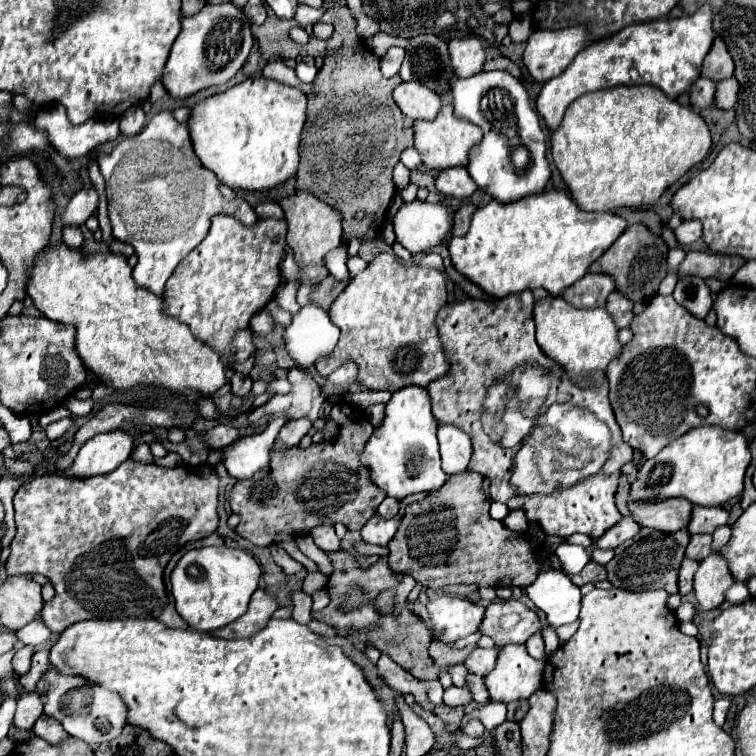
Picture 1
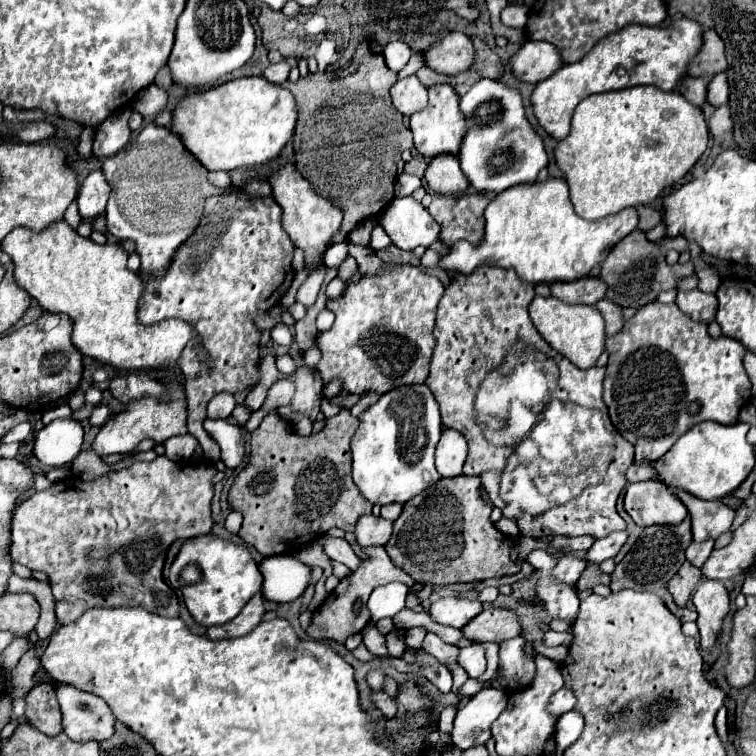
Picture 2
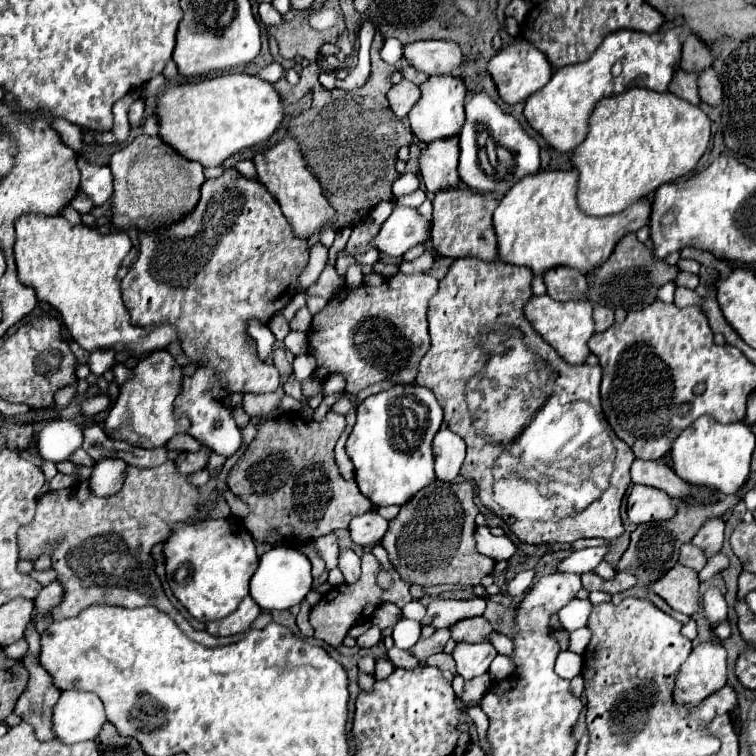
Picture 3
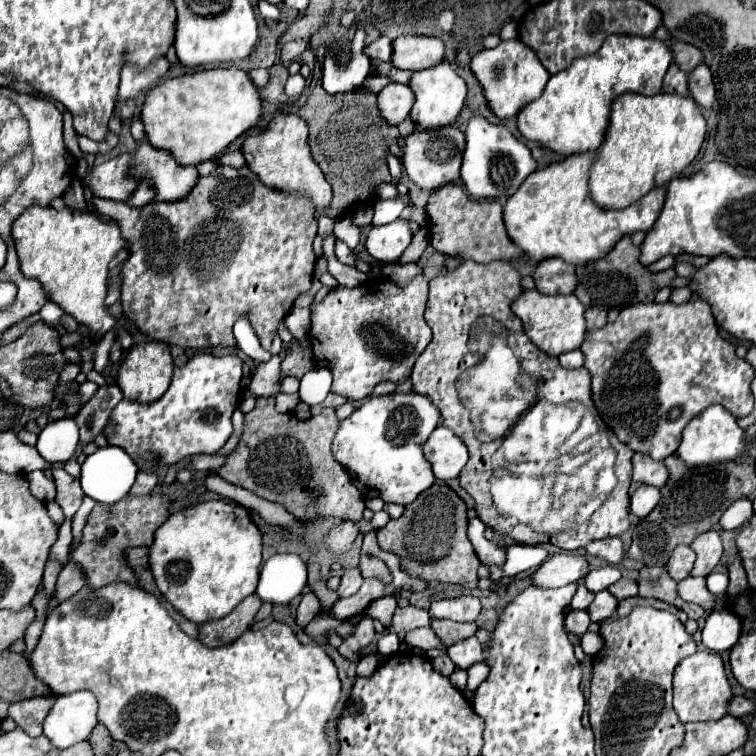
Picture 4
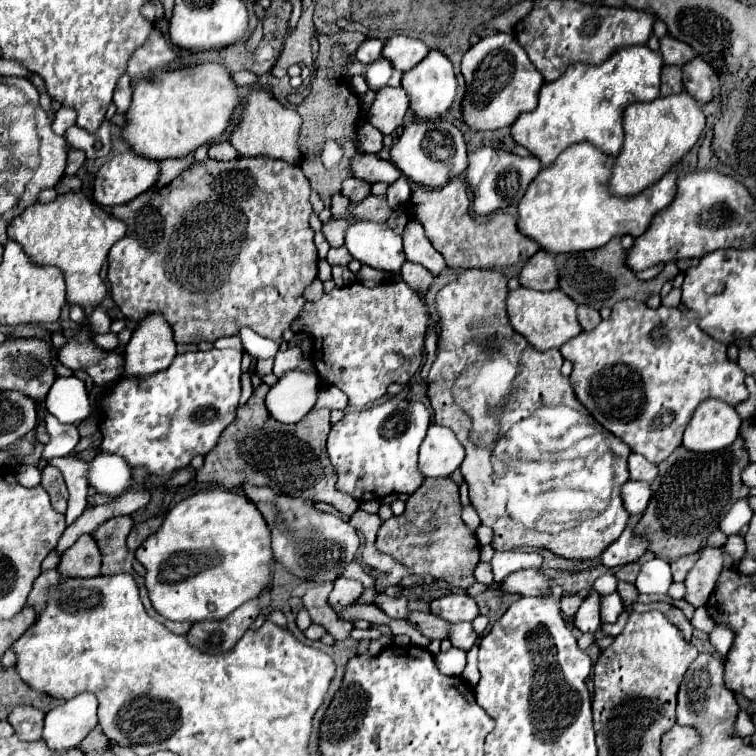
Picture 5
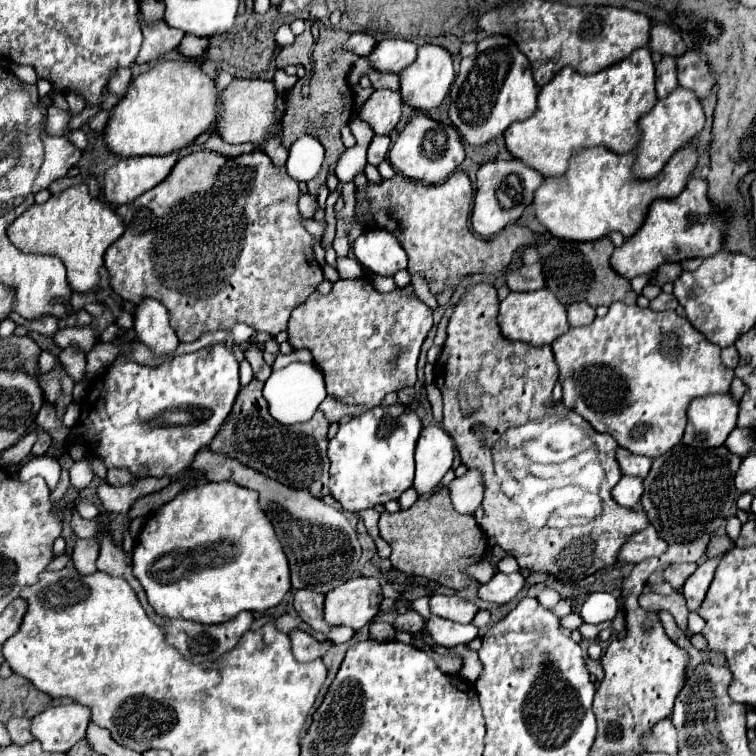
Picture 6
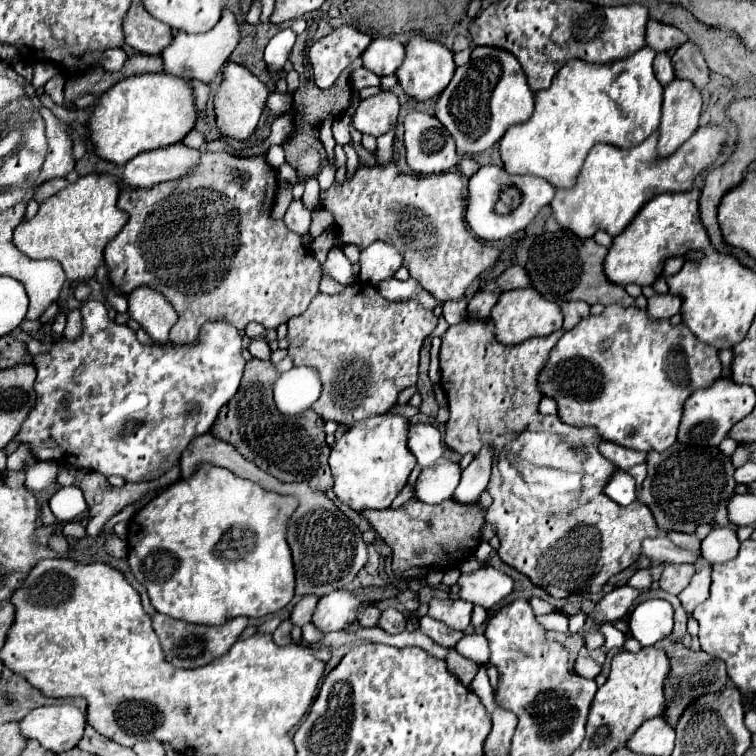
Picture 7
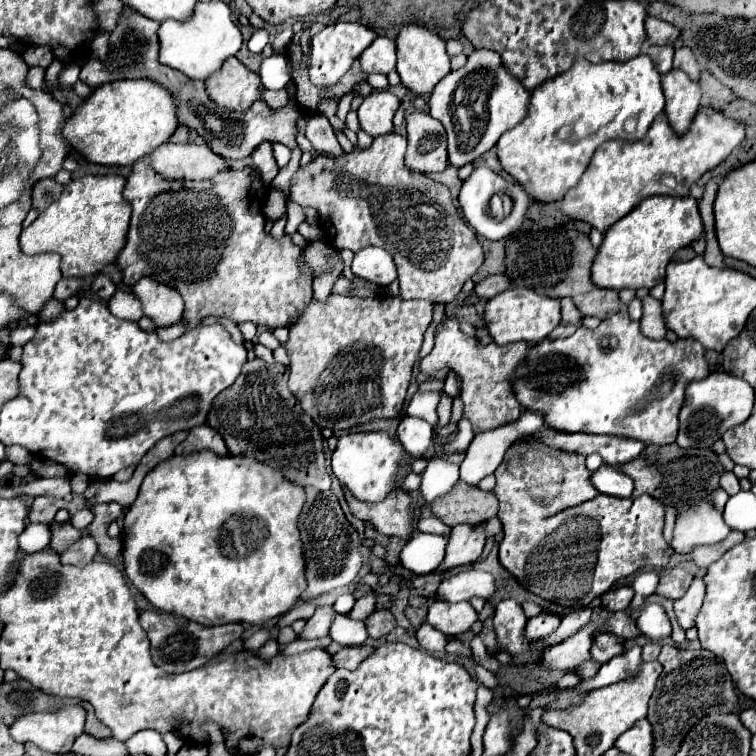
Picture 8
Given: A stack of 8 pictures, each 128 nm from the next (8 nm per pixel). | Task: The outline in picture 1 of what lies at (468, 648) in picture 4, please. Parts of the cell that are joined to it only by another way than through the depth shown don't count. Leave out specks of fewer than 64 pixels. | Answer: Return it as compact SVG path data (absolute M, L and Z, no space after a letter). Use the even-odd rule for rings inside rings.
M494 646L494 648L474 648L472 654L466 658L464 666L466 666L468 672L472 672L472 674L486 676L488 672L494 670L498 652L500 652L500 646Z

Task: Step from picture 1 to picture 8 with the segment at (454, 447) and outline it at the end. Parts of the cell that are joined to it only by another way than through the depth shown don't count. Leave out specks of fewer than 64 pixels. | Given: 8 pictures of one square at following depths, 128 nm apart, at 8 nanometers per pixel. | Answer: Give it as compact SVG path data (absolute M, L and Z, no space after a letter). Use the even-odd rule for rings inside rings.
M404 416L398 426L396 436L402 442L404 450L414 458L424 458L426 452L430 450L430 446L434 444L434 430L422 418Z

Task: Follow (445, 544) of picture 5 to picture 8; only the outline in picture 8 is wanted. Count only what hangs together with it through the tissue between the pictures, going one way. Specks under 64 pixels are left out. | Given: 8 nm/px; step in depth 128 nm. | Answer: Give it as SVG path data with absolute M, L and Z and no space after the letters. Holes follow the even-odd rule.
M458 482L448 496L430 502L428 508L450 528L458 524L478 526L498 514L498 500L494 492L482 492L480 488L470 488L468 484ZM344 488L344 496L346 502L352 510L352 514L360 520L370 522L380 534L392 538L402 538L402 540L410 540L416 532L418 532L418 518L420 518L420 510L412 512L412 498L406 492L390 492L386 496L386 500L378 502L378 504L366 504L356 500L346 488Z

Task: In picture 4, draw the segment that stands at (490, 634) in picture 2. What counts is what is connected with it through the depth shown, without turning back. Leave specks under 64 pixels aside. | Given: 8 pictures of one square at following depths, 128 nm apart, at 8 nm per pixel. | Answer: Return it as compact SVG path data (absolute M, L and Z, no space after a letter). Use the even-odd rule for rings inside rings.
M432 620L432 630L438 634L438 638L444 642L444 646L452 646L456 642L462 642L476 634L478 624L476 622L454 622L454 620Z

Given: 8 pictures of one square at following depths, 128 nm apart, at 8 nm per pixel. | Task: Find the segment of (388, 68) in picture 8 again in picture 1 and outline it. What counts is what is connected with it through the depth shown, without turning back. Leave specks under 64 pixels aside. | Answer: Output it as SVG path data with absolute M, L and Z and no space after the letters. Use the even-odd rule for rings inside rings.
M476 36L452 38L448 42L448 46L450 46L450 58L454 64L456 76L468 78L468 76L480 74L484 70L486 52L484 52L480 38L476 38Z

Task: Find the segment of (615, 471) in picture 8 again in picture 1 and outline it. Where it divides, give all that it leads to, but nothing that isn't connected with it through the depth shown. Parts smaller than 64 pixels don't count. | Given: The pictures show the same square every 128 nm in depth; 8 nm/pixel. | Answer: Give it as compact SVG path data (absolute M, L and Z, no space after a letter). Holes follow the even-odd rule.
M662 500L658 504L630 504L640 526L660 532L676 532L692 520L692 504L688 500Z

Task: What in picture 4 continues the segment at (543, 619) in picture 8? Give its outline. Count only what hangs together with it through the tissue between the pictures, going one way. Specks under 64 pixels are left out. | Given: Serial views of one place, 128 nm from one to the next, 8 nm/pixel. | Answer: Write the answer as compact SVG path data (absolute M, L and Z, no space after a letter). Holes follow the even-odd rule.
M600 566L600 568L594 568L586 574L584 584L588 586L588 590L600 592L600 590L606 590L610 584L614 584L620 576L622 574L616 566Z

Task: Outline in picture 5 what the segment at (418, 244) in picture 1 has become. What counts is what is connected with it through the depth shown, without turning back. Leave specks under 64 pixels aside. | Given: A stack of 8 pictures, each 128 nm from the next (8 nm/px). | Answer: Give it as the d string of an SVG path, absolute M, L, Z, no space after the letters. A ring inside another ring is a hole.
M352 222L346 230L346 248L358 262L386 272L400 272L406 262L402 236L384 222Z

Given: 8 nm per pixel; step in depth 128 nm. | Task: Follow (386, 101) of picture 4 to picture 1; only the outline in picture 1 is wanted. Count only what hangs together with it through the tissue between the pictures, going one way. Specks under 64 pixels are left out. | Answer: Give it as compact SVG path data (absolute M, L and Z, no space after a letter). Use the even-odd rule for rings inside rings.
M402 82L394 90L394 102L412 120L434 120L442 108L442 98L418 82Z

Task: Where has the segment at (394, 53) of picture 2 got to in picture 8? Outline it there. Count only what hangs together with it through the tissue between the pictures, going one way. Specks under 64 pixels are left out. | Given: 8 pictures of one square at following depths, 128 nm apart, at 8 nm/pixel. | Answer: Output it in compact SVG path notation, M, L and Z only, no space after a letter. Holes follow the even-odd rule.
M338 22L326 26L322 32L318 32L312 38L312 54L310 54L310 82L320 88L328 88L336 84L352 66L352 62L372 44L376 38L376 32L372 28L366 28L362 24L352 22Z

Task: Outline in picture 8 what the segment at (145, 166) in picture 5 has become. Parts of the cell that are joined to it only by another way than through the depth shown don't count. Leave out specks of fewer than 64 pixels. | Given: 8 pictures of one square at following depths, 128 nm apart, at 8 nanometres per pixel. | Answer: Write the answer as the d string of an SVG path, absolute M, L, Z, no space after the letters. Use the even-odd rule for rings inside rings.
M160 144L148 156L154 172L166 180L206 180L222 170L226 162L208 146L198 144Z

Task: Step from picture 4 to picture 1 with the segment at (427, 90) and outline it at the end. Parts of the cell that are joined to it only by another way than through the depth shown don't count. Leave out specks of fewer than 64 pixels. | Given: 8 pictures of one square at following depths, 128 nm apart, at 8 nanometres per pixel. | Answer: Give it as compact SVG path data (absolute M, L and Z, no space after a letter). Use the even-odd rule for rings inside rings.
M450 104L442 106L442 112L436 116L436 120L414 122L414 148L420 152L424 166L436 172L456 168L456 166L466 166L472 148L476 148L480 142L482 142L482 130L466 120L458 120L454 112L450 112Z

